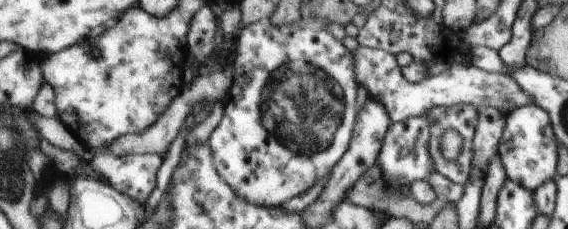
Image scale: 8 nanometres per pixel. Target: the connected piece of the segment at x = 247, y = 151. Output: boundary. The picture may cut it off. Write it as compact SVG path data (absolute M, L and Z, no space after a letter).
M323 17L301 18L300 21L296 21L292 25L284 25L284 27L278 27L278 25L273 25L272 20L264 19L264 21L255 22L254 25L243 26L240 36L234 39L235 47L232 63L230 63L232 69L234 69L234 85L230 89L228 99L224 102L224 118L212 133L209 143L217 173L248 203L254 203L254 205L260 205L260 207L285 206L292 199L298 198L298 195L312 189L320 179L327 180L334 167L341 162L342 157L346 155L346 151L350 147L359 111L359 84L358 77L356 77L356 65L353 53L346 49L342 40L338 41L336 37L333 37L327 31L326 26L327 21Z

